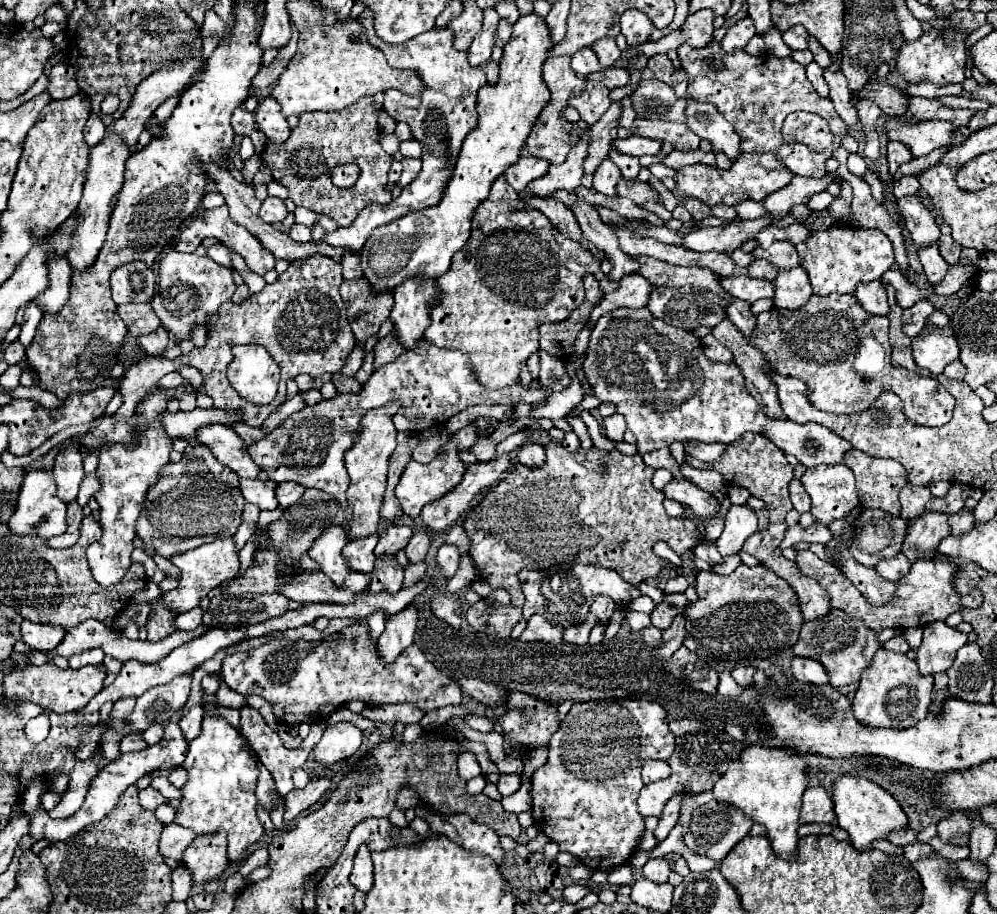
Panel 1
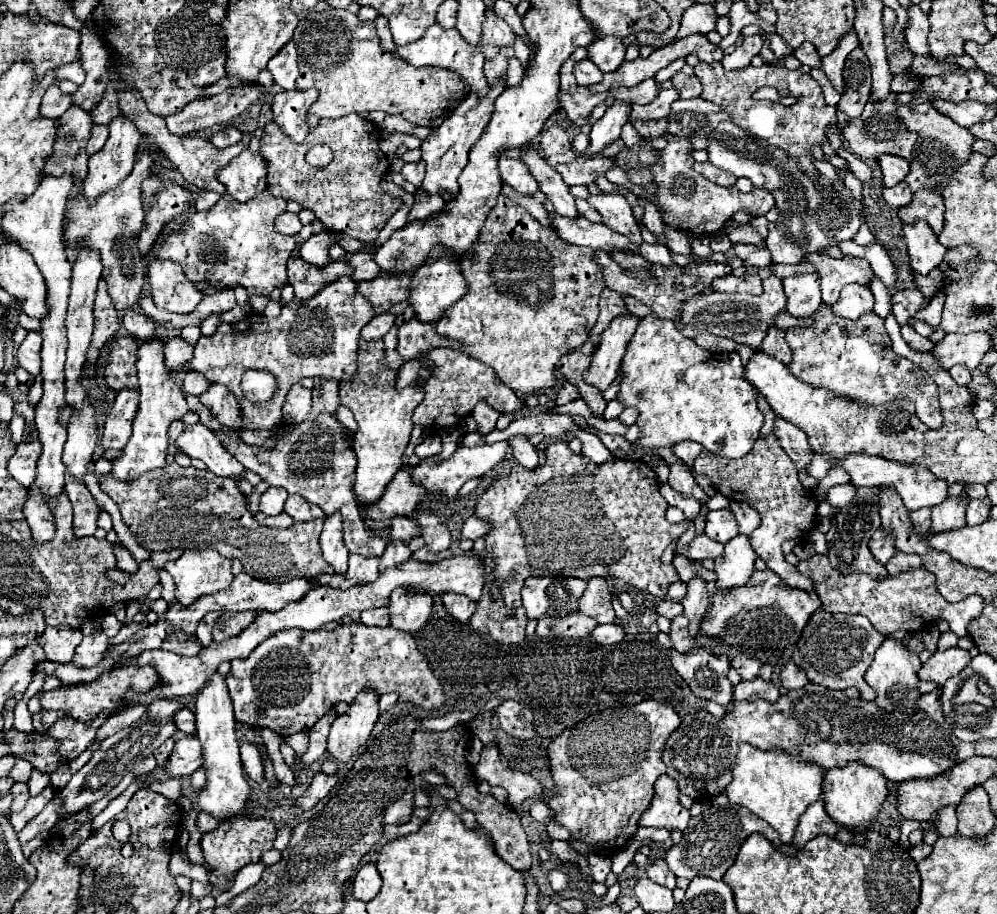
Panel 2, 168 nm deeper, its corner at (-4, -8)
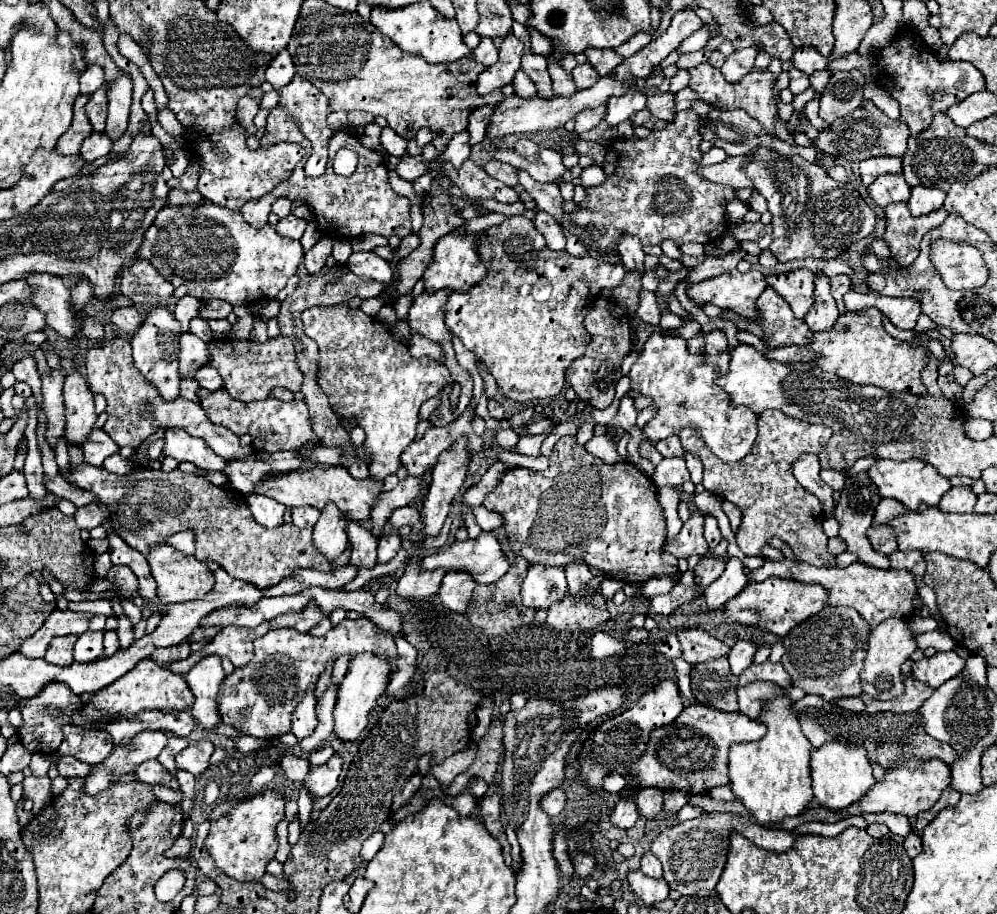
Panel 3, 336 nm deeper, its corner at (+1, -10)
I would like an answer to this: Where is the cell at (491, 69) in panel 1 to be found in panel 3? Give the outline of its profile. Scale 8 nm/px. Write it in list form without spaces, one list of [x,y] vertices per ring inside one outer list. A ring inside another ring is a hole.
[[[482,39],[480,45],[474,49],[474,59],[484,67],[492,67],[498,61],[498,49],[492,39]]]

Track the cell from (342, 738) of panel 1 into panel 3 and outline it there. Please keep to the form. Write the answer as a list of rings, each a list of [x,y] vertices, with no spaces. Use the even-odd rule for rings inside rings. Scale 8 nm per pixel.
[[[360,653],[350,661],[348,673],[338,689],[338,701],[334,707],[334,735],[340,741],[356,741],[368,725],[368,715],[376,705],[376,699],[388,685],[388,661],[384,657],[372,657],[372,653]]]

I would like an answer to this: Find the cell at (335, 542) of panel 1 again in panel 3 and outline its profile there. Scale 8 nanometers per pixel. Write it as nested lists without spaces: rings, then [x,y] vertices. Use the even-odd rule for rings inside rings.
[[[326,505],[314,527],[314,547],[334,563],[348,547],[348,537],[344,537],[344,515],[336,505]]]

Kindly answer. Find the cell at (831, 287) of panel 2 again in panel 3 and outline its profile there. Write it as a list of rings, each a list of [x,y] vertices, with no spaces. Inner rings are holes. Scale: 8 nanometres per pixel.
[[[834,275],[830,277],[830,291],[832,291],[832,297],[838,301],[838,307],[840,307],[840,299],[846,291],[850,291],[850,277],[848,275]]]

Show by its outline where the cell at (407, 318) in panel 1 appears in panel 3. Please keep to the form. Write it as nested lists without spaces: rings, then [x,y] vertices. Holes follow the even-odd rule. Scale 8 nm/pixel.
[[[462,231],[448,233],[448,235],[438,239],[438,243],[434,245],[432,261],[428,263],[428,267],[426,267],[424,275],[422,275],[426,293],[436,293],[440,289],[454,289],[454,291],[464,293],[468,289],[472,289],[472,285],[476,285],[486,275],[486,269],[478,259],[474,239],[476,239],[476,235],[464,235]]]

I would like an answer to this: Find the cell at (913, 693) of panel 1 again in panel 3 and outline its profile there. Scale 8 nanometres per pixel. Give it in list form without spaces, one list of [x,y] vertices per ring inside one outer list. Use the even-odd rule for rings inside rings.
[[[888,619],[880,623],[868,639],[868,653],[864,659],[864,667],[860,673],[862,689],[864,693],[872,695],[880,701],[896,701],[904,695],[904,683],[902,683],[902,671],[900,665],[910,659],[910,655],[916,651],[916,641],[912,639],[908,631],[908,623],[904,619]]]

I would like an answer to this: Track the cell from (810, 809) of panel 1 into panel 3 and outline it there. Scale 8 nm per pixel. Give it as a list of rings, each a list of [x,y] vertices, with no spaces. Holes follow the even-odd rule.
[[[702,813],[696,819],[684,821],[680,825],[674,825],[670,829],[664,829],[652,843],[652,853],[660,859],[664,867],[664,879],[668,885],[680,895],[692,895],[698,891],[712,891],[722,875],[722,869],[726,865],[726,855],[730,847],[730,833],[742,833],[746,839],[754,845],[768,851],[788,851],[792,849],[794,841],[800,837],[794,831],[786,829],[768,829],[762,825],[753,823],[746,817],[734,815],[734,813]]]

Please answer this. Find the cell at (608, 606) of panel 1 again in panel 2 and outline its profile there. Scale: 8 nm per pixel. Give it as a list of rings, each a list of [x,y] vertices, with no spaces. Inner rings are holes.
[[[593,577],[587,581],[587,587],[581,595],[581,613],[593,617],[599,623],[613,623],[615,613],[611,607],[611,595],[609,587],[603,577]]]

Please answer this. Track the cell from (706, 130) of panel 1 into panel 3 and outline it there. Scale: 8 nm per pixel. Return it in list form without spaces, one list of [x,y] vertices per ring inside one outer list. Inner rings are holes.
[[[756,147],[746,157],[752,161],[748,161],[742,171],[768,201],[768,211],[774,215],[772,243],[768,249],[780,263],[806,257],[840,257],[852,243],[874,231],[876,215],[852,183],[834,181],[820,165],[808,163],[798,155],[784,157],[768,147]]]

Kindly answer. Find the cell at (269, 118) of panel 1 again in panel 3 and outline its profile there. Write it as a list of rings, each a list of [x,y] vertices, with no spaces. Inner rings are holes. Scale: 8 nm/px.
[[[294,77],[288,87],[280,89],[280,101],[278,109],[286,111],[300,127],[306,125],[306,139],[316,147],[316,153],[326,153],[326,145],[334,133],[334,129],[328,129],[326,117],[328,117],[328,99],[316,89],[310,81],[304,81],[304,77]]]

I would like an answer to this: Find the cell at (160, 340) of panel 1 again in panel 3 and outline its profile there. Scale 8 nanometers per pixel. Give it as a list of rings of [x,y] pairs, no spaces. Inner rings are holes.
[[[182,333],[178,347],[178,373],[192,375],[196,373],[196,369],[204,367],[206,363],[208,363],[206,343],[192,333]]]

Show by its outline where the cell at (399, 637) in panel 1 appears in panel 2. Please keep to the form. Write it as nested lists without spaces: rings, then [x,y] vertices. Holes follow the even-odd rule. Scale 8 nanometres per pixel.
[[[393,591],[391,595],[391,625],[395,629],[415,633],[419,631],[433,607],[433,595],[427,591]]]

